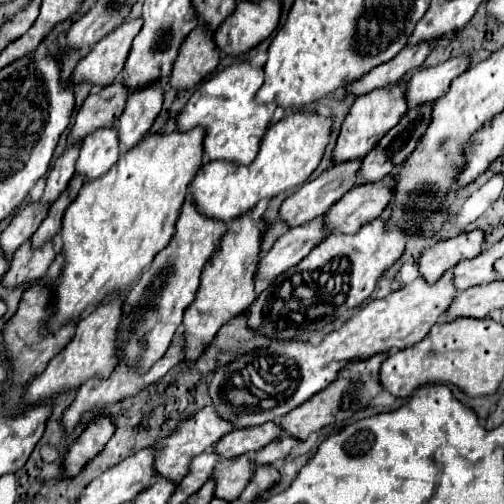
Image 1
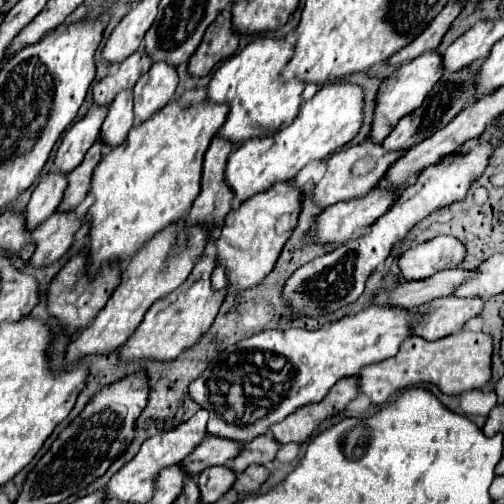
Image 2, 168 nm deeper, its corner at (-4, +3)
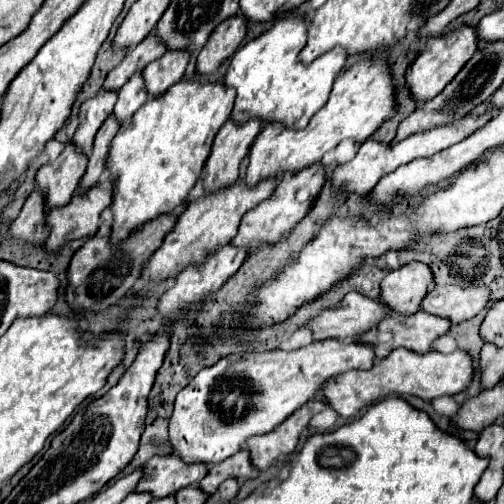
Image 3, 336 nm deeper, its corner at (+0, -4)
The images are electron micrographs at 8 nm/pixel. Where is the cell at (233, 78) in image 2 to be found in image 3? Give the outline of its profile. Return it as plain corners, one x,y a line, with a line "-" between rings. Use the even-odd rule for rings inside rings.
300,16
280,18
270,30
246,42
232,56
224,84
236,90
236,104
232,110
232,120
236,120
236,124
260,118
264,122
278,120
286,128
300,130
310,122
310,116
328,102
332,84
342,72
348,52
344,48
332,48
312,64
302,64
298,54
308,42
308,24
310,22

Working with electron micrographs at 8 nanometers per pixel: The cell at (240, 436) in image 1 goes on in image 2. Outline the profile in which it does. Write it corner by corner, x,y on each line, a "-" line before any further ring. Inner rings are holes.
208,435
180,465
190,475
198,475
206,467
228,465
232,459
236,459
236,455
240,455
242,447
244,447
244,443
240,443
240,441

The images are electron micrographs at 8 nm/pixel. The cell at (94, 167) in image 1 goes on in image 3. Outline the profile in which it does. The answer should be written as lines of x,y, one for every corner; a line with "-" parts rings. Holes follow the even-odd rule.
140,70
118,90
118,102
114,106
116,118
120,122
128,120
146,100
148,100
148,92
146,92
146,84
142,78
142,70

